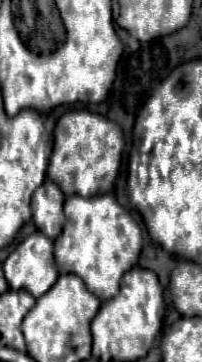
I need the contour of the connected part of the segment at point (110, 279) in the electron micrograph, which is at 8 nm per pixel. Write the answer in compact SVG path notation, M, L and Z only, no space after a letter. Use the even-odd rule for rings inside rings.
M101 194L101 196L69 196L65 200L65 230L55 240L55 262L59 274L77 274L85 286L101 300L101 298L113 298L119 292L119 282L123 274L137 264L139 252L141 252L141 228L131 218L131 214L115 200L113 194Z

